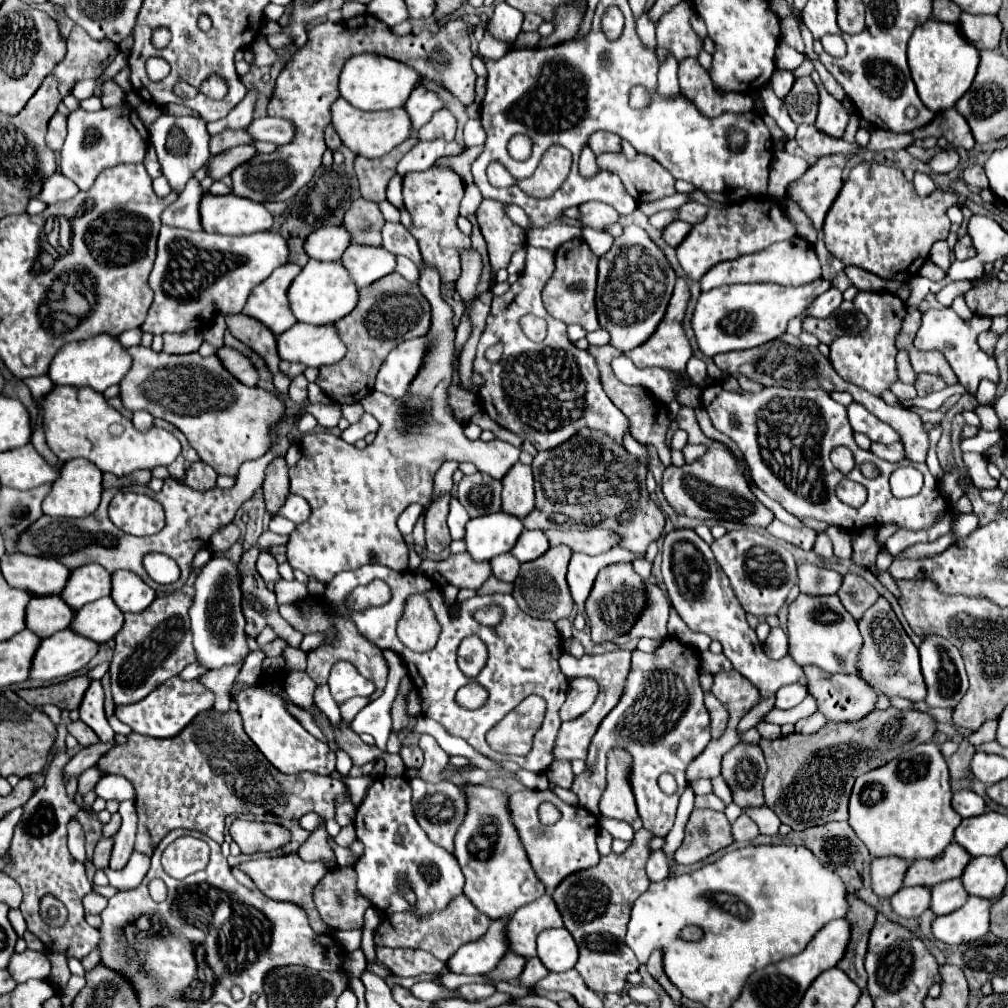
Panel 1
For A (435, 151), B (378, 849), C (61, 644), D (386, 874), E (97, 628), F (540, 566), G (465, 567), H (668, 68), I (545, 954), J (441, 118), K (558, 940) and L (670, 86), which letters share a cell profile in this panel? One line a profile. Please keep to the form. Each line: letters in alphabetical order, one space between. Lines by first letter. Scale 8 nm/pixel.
A
B D
C
E
F
G
H L
I K
J

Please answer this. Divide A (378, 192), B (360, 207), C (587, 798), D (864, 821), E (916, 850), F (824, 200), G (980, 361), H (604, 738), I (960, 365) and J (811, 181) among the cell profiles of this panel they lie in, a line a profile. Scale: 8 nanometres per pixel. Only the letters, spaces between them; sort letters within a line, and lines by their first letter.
A
B
C H
D E
F J
G I

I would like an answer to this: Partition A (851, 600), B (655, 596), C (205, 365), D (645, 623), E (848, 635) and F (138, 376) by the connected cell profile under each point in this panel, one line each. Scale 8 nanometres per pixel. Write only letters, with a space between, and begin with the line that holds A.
A
B D
C F
E

